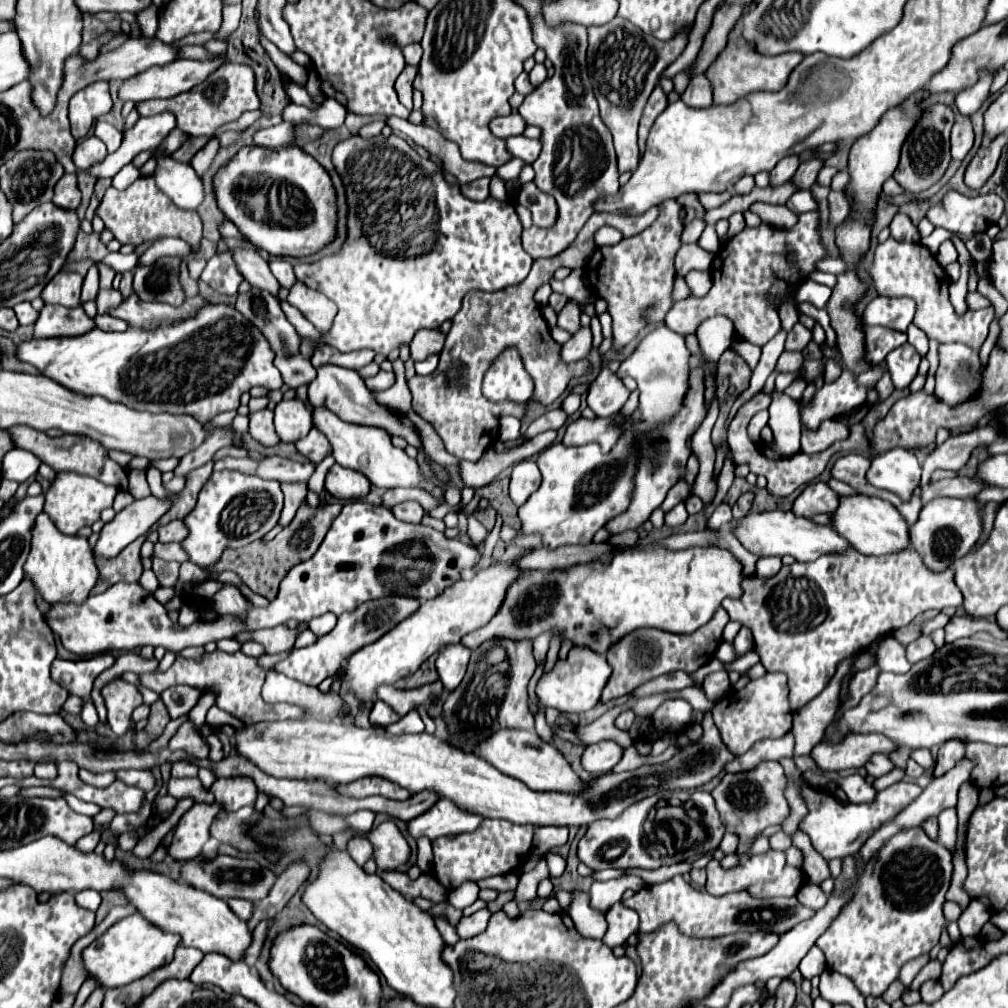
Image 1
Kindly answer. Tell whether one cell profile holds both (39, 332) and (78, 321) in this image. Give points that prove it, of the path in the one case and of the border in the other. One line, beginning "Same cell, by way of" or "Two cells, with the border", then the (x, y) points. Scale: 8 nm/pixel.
Same cell, by way of (59, 322)

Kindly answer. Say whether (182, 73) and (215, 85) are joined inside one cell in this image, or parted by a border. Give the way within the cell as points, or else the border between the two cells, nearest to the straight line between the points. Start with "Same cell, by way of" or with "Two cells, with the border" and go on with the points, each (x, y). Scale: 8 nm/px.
Two cells, with the border (136, 104), (146, 100), (170, 99), (181, 93), (186, 93), (204, 82), (214, 70), (217, 70), (222, 65), (223, 61)

